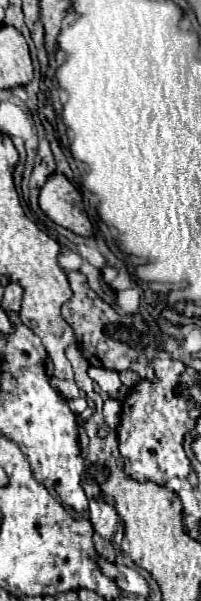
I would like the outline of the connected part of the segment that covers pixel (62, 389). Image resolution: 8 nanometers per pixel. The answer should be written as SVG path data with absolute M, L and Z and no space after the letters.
M49 377L49 383L51 387L55 387L63 397L67 399L77 399L81 393L79 393L79 387L75 385L75 381L63 381L63 379L55 379L55 377Z

